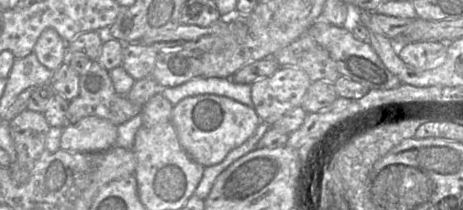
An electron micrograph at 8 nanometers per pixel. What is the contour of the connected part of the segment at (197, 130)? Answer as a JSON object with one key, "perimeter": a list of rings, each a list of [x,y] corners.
{"perimeter":[[[213,94],[187,97],[173,106],[170,122],[185,152],[198,164],[209,167],[222,162],[230,151],[255,132],[260,119],[252,106]]]}

